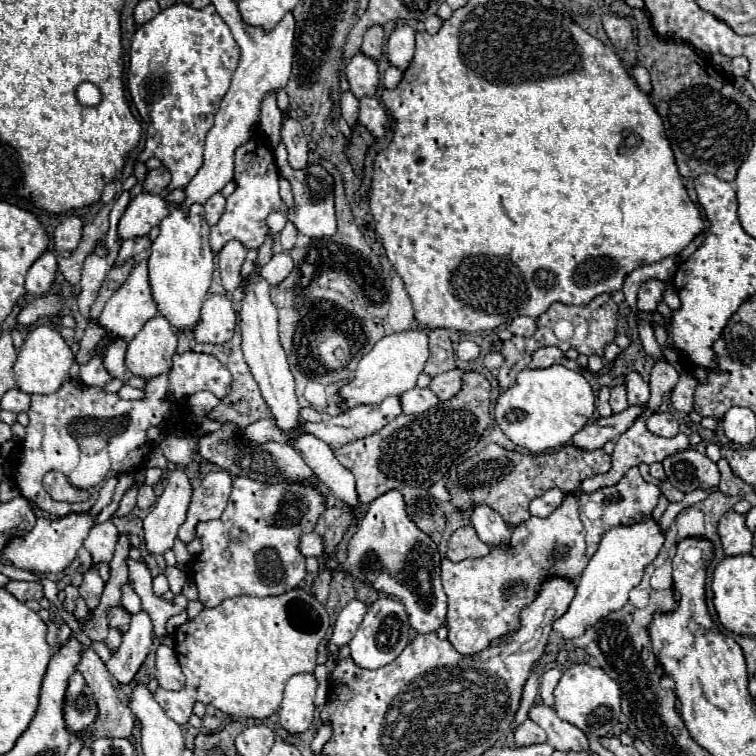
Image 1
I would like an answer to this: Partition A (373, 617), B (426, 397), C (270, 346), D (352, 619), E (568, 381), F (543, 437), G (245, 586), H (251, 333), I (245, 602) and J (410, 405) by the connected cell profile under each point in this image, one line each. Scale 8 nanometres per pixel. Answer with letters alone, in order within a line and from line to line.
A
B J
C H
D
E F
G
I

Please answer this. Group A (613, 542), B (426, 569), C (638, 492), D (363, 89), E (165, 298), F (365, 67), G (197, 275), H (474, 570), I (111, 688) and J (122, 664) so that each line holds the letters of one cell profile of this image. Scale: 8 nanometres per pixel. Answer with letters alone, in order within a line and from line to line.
A
B
C
D F
E G
H
I
J

